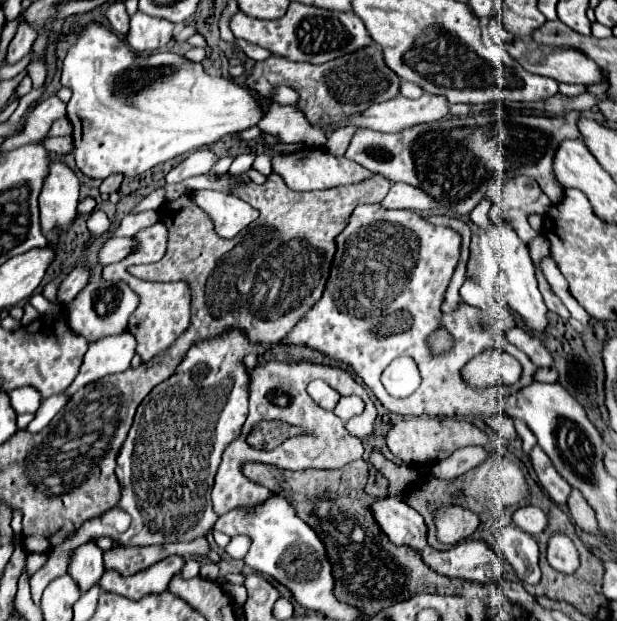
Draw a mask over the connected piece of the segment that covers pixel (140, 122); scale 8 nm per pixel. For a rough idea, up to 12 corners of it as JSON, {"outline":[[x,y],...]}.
{"outline":[[87,23],[75,163],[125,177],[257,125],[259,101]]}

